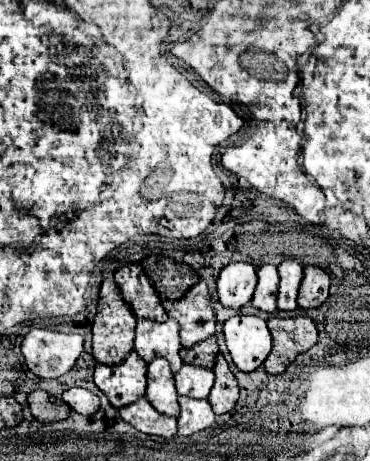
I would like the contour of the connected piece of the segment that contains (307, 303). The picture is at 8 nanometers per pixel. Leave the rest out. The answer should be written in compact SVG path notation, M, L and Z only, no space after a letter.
M305 266L303 280L299 286L299 296L297 296L297 306L303 310L321 306L329 296L329 284L331 280L327 272L323 272L317 266Z

